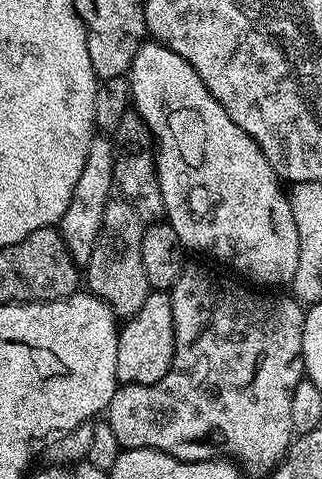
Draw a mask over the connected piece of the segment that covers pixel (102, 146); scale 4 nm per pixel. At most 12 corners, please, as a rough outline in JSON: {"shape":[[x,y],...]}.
{"shape":[[92,139],[57,225],[69,254],[89,262],[113,186],[116,151]]}

